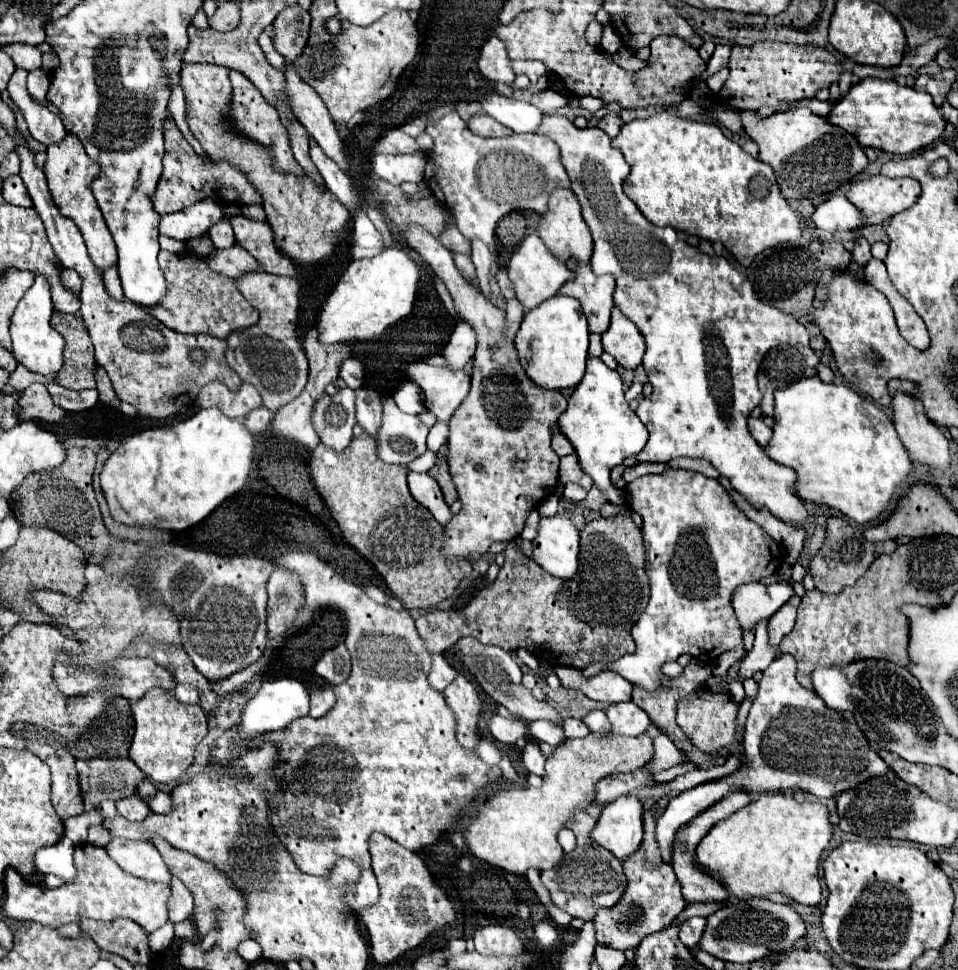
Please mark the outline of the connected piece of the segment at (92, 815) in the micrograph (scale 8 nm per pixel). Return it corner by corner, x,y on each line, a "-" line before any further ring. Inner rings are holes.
94,808
88,814
80,814
74,818
68,818
64,822
64,834
74,842
74,844
84,844
88,838
88,828
94,824
102,824
102,814

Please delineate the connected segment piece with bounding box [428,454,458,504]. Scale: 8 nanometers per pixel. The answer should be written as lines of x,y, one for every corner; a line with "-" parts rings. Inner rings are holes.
438,454
438,462
428,470
428,474
440,484
442,492
444,492
444,498
446,498
446,504
452,504
454,500
458,500
458,492
456,492
456,486
450,478
450,472
448,472
448,464
446,464
446,458
442,454

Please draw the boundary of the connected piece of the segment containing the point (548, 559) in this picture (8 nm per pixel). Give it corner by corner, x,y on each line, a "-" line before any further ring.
564,514
540,516
538,536
532,540
532,560
548,574
572,578
578,570
578,530

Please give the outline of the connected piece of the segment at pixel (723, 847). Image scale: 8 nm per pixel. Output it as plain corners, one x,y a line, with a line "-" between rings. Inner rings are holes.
772,792
718,822
700,840
696,860
738,900
780,892
798,904
816,906
822,898
818,862
830,838
832,824
822,804
800,804
792,794

